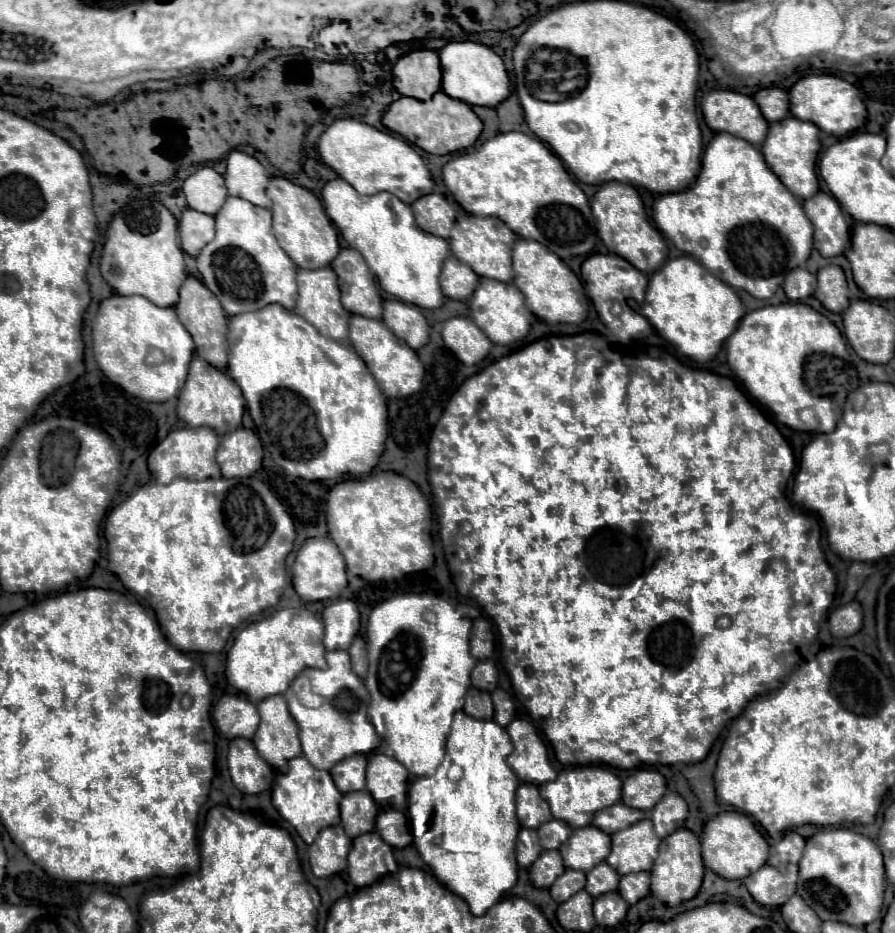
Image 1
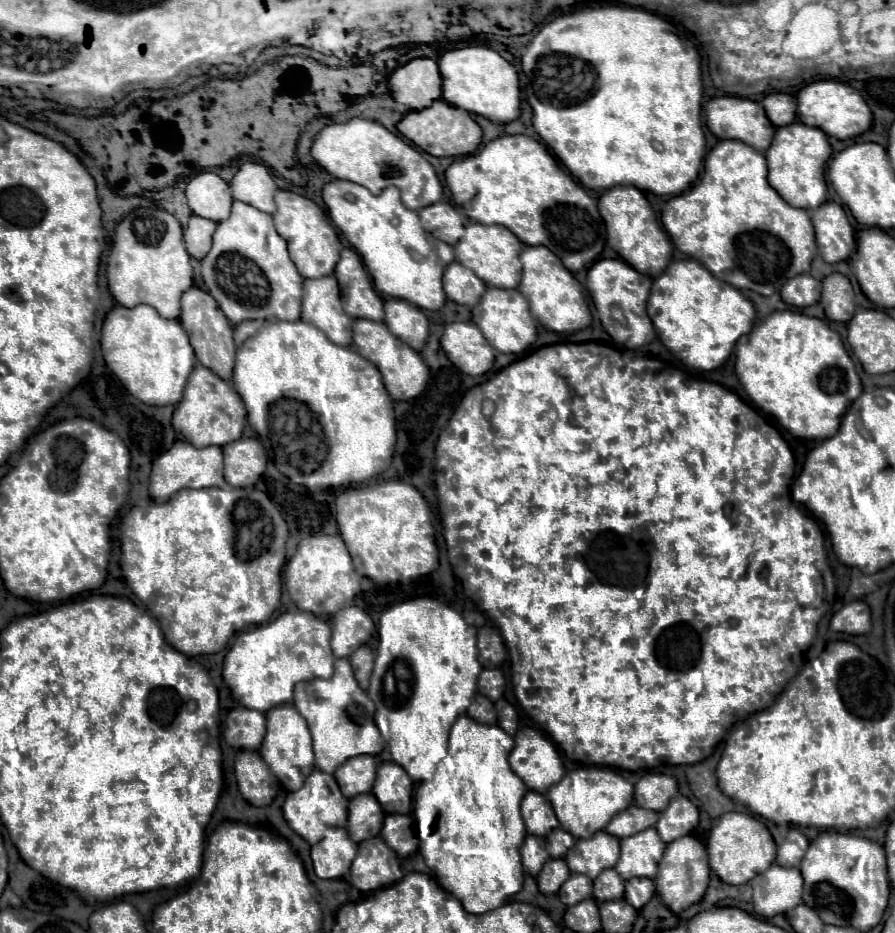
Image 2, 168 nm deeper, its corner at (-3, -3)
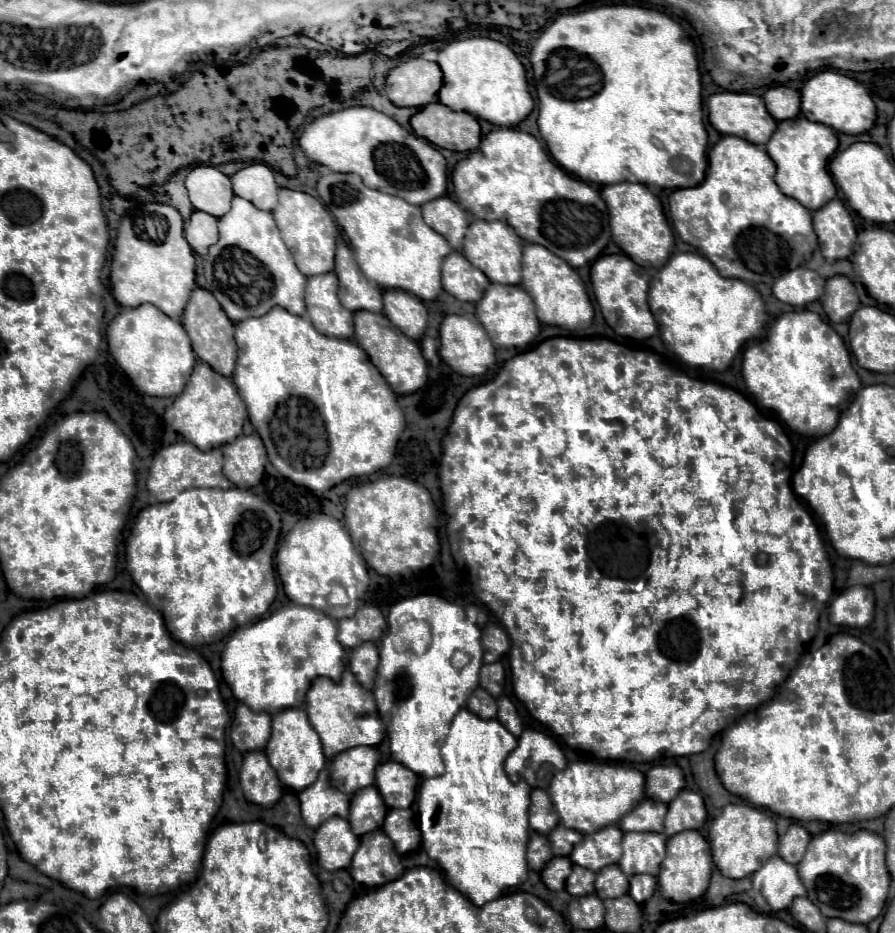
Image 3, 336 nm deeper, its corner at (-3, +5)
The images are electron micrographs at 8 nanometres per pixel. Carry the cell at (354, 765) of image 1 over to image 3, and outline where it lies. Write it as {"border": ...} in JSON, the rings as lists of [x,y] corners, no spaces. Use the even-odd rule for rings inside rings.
{"border":[[[352,747],[352,751],[342,751],[340,755],[336,755],[336,759],[332,759],[330,763],[332,779],[336,787],[340,787],[340,791],[352,795],[354,791],[374,783],[374,771],[376,771],[378,761],[380,761],[380,753],[374,747]]]}

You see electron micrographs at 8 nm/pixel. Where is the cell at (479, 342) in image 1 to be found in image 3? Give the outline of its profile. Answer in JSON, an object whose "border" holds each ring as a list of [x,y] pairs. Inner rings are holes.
{"border":[[[462,315],[444,317],[444,321],[440,325],[440,351],[438,353],[454,373],[464,375],[464,377],[482,375],[496,365],[494,345],[488,339],[484,327],[480,327],[480,323],[470,321],[468,317],[462,317]]]}

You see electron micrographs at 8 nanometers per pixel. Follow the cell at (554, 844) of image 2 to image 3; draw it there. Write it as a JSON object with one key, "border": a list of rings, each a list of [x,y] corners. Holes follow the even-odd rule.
{"border":[[[558,825],[558,827],[548,835],[548,839],[550,839],[550,845],[552,845],[552,853],[554,853],[554,855],[570,857],[572,847],[574,847],[576,843],[580,843],[582,833],[572,831],[572,829],[564,827],[564,825]]]}

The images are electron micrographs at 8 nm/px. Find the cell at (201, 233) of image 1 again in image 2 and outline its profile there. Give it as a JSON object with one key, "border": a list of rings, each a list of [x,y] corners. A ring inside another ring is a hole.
{"border":[[[192,215],[188,227],[184,229],[184,241],[186,241],[186,251],[194,259],[204,259],[204,255],[212,247],[212,235],[216,231],[216,223],[198,215]]]}

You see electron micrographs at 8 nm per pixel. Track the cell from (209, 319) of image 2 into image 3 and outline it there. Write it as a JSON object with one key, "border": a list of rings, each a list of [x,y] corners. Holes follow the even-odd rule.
{"border":[[[196,287],[192,291],[192,297],[184,309],[184,317],[182,317],[182,325],[192,341],[192,349],[198,355],[200,361],[208,363],[216,373],[224,375],[224,377],[232,377],[234,373],[234,365],[236,365],[236,343],[234,343],[234,323],[226,317],[226,313],[222,311],[220,303],[216,303],[214,295],[206,289]]]}

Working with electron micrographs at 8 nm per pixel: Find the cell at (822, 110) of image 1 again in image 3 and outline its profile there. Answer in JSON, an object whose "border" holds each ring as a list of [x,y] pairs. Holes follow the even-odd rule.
{"border":[[[820,71],[802,87],[802,115],[816,123],[824,123],[840,133],[860,135],[872,129],[876,121],[876,105],[870,91],[852,77],[838,71]]]}

